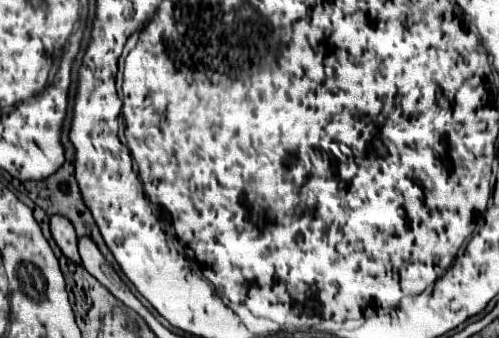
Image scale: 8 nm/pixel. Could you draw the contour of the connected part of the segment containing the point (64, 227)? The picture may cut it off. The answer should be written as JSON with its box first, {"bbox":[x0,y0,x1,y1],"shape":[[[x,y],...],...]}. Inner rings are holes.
{"bbox":[51,216,81,262],"shape":[[[51,216],[51,236],[53,240],[57,242],[57,246],[61,248],[61,252],[73,260],[73,262],[81,262],[79,258],[79,252],[77,252],[77,234],[75,234],[75,228],[73,224],[65,218],[65,216]]]}

